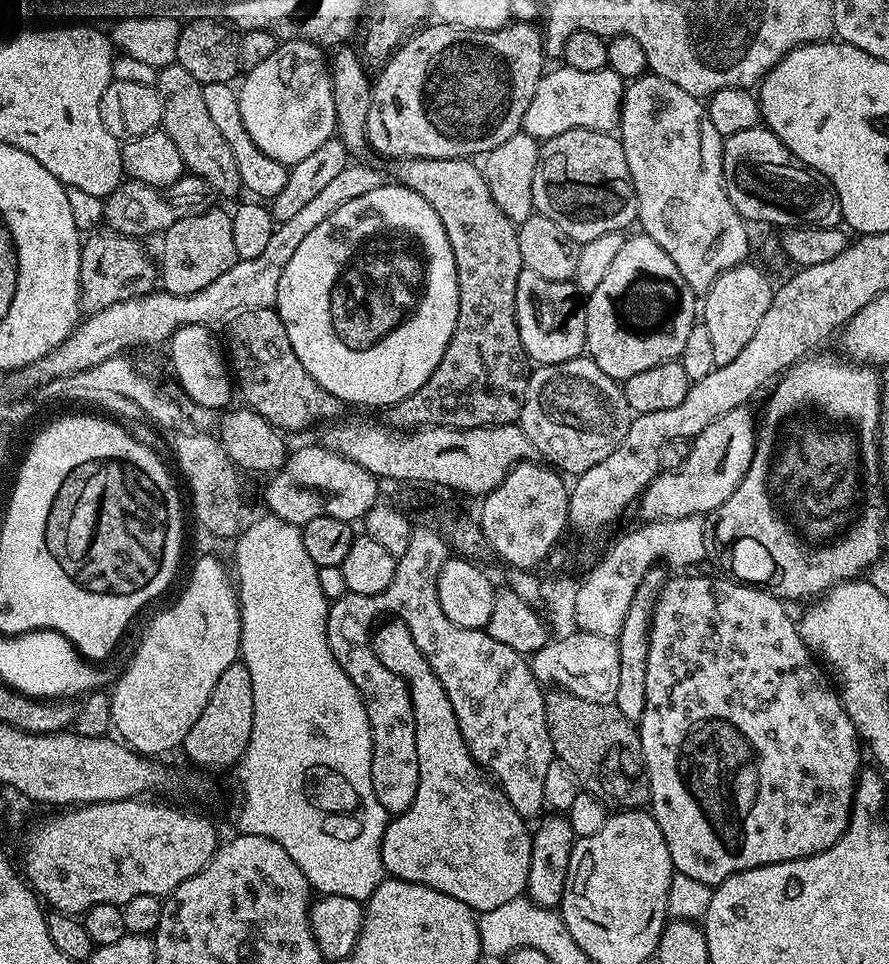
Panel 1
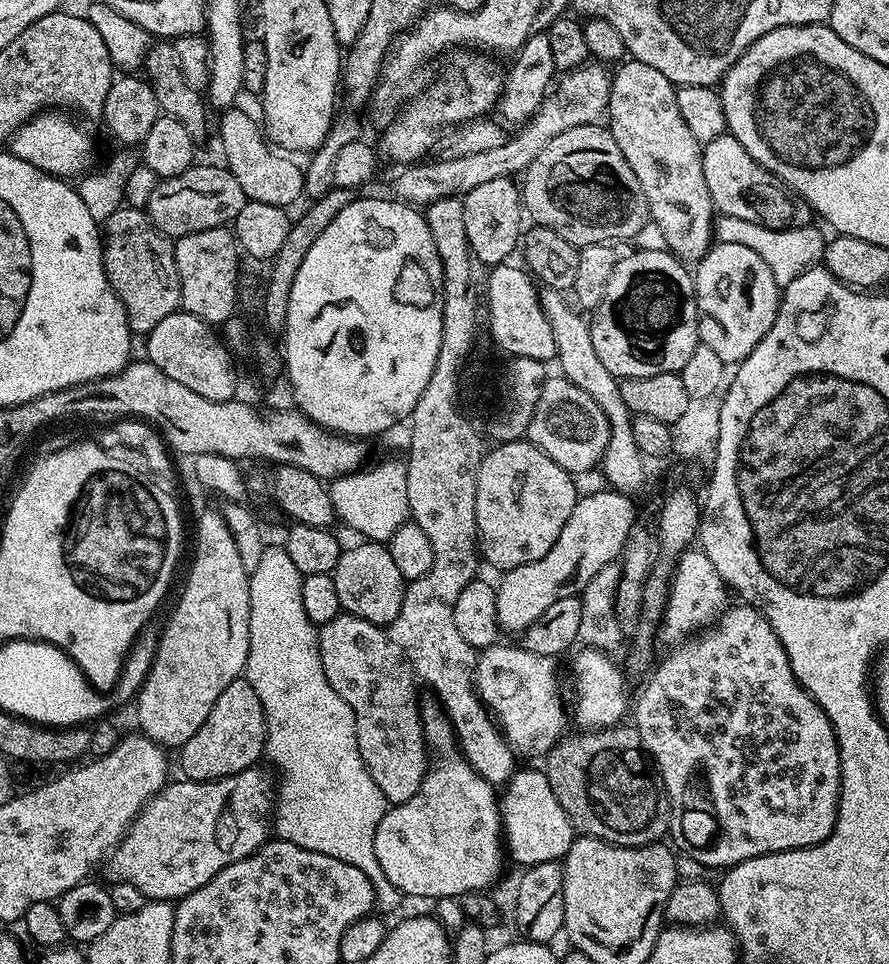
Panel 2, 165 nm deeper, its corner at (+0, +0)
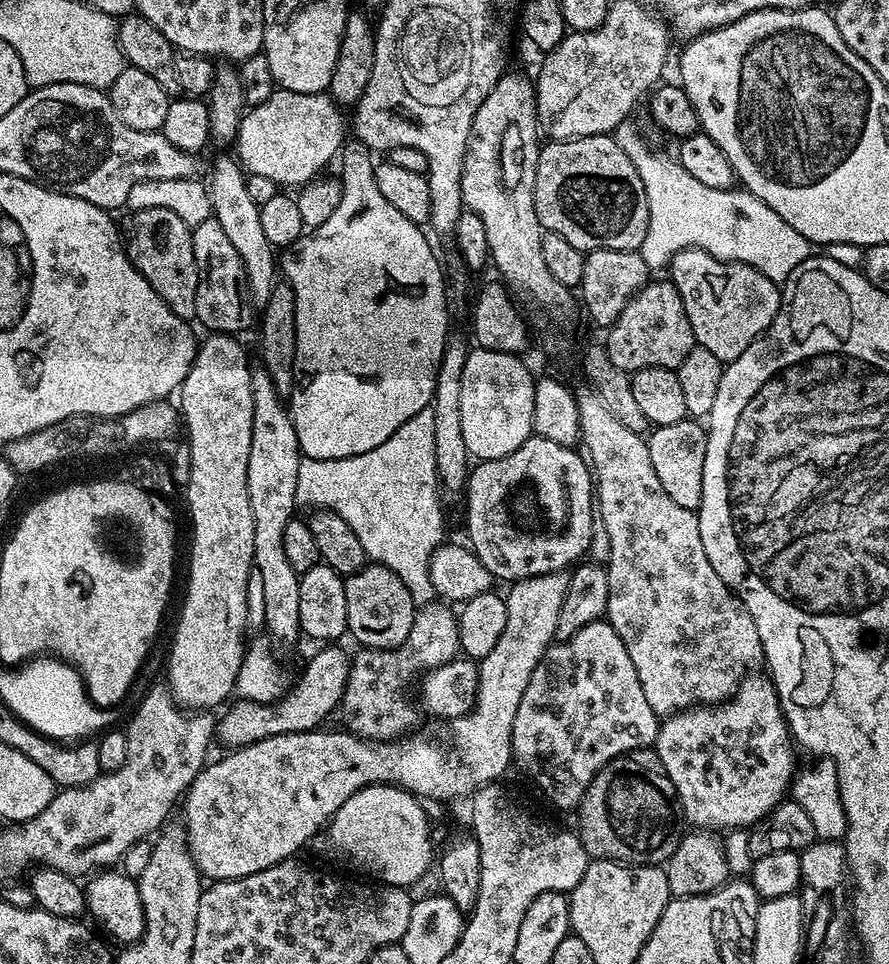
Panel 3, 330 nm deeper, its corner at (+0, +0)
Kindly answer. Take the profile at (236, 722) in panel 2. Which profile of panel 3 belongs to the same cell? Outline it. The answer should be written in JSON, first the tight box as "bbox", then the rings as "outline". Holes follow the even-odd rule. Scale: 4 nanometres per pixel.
{"bbox":[215,646,351,749],"outline":[[[324,646],[321,652],[312,656],[312,661],[304,668],[300,681],[291,685],[290,691],[275,702],[240,698],[237,704],[229,703],[223,709],[224,717],[219,717],[215,735],[225,744],[225,749],[244,748],[247,744],[258,742],[267,736],[277,736],[287,732],[310,732],[321,727],[320,724],[331,712],[335,713],[344,696],[346,680],[349,678],[351,657],[340,646]]]}

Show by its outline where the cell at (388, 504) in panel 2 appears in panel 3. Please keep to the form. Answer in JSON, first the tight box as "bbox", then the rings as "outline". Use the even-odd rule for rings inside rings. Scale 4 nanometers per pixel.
{"bbox":[297,407,445,606],"outline":[[[431,407],[418,410],[382,446],[374,446],[366,454],[333,456],[330,460],[304,456],[298,466],[297,505],[305,504],[308,510],[325,508],[343,518],[362,542],[369,561],[394,570],[418,606],[437,599],[430,580],[430,558],[445,539],[439,495]]]}

